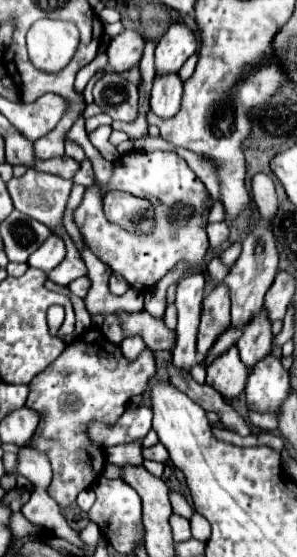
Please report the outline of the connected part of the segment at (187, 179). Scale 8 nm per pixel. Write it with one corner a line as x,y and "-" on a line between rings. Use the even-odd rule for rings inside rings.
133,151
133,155
125,155
119,163
115,163
115,173
107,185
107,191
112,190
131,192
133,195
151,199
151,203
155,203
155,229
147,235
137,237
133,233
127,233
125,229
119,229
113,223
107,223
101,209
101,193
93,185
85,191
83,203
75,211
75,223
87,239
91,251
103,263
107,263
111,271
123,275
127,283
137,291
153,287
165,273
169,273
183,259
189,263
187,273
193,273
195,267
205,259
205,253
209,249
205,225
213,201
205,185
201,187
201,179
185,163
185,159
167,151

